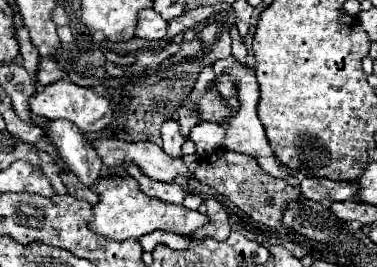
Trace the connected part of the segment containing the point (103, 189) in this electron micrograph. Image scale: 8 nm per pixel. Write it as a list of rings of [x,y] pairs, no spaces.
[[[108,176],[100,178],[92,190],[100,196],[100,202],[94,206],[94,220],[88,224],[94,232],[112,238],[112,240],[128,240],[128,238],[140,238],[144,234],[150,234],[154,230],[164,230],[164,232],[174,232],[182,236],[194,234],[198,228],[202,228],[208,218],[200,212],[188,210],[186,206],[176,206],[168,202],[160,202],[158,198],[146,196],[140,188],[138,182],[130,176]]]

